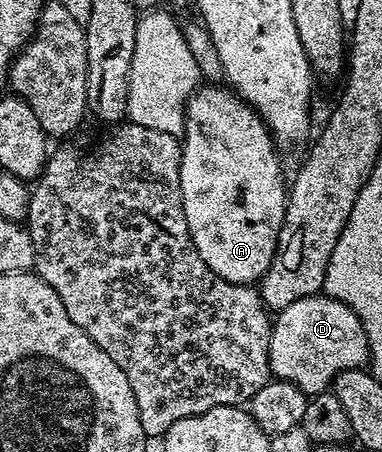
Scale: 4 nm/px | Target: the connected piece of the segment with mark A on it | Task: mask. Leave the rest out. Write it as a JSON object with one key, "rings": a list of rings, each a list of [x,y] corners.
{"rings":[[[224,86],[197,87],[188,100],[184,118],[180,150],[180,193],[194,246],[198,254],[202,254],[206,266],[210,266],[210,270],[214,270],[214,274],[223,280],[232,284],[255,285],[274,258],[277,226],[284,222],[286,180],[280,177],[277,145],[260,117],[235,91]]]}

